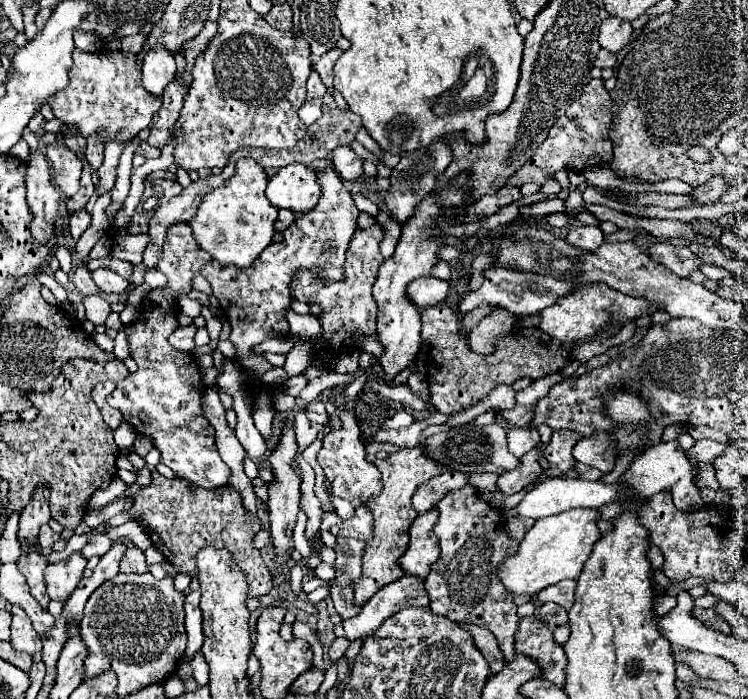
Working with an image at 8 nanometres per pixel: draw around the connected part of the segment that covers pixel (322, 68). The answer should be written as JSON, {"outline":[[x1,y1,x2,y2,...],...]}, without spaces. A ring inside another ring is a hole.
{"outline":[[334,48,334,50,326,52,326,54,322,54,322,56,318,58,318,62,314,64,314,70,320,74,320,78,322,78,322,82,326,84,326,88,328,88,330,94,334,92,334,84,332,84,334,74,332,74,332,68,334,68,334,64,336,64,336,60,338,60,340,56,342,56,342,50]]}

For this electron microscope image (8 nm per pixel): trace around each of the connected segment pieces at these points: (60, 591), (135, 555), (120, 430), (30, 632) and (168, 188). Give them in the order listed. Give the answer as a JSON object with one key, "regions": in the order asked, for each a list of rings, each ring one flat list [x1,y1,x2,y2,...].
{"regions":[[[74,552,68,560,50,564,44,572,48,596,52,600,54,598,66,600,72,594,72,590,78,586,80,578,82,578,82,572,86,568,86,562,88,560,80,552]],[[130,546,126,550,126,554,122,556,120,572,124,572,124,574,144,574,144,572,148,572,144,552,140,548,136,548,136,546]],[[122,422,116,430,114,430,114,440,118,444,118,448,132,448,132,442,136,438,134,428,128,422]],[[12,606,12,638,10,644,14,650,26,652,26,654,36,654,42,650,40,636,30,624,30,618,26,618,26,612,20,606]],[[160,180,160,186,164,188,164,196,162,196,160,204,168,202,170,198,174,198,176,194,180,194,180,192,182,192,182,186,180,186,178,182,170,182,170,180]]]}

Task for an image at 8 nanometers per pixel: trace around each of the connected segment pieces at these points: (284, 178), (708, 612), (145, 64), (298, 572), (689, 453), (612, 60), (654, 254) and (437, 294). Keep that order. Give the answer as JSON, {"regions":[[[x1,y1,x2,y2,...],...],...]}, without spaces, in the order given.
{"regions":[[[290,164,280,168,268,182,266,198,276,208,306,214,312,210,320,198,322,190,318,186,314,170,302,164]],[[694,606,692,612,694,612,694,618,698,618,704,626,708,626,708,628,712,628,716,632,722,632,722,634,732,634,730,624,714,608,698,608,698,606]],[[162,44,150,48,144,54,144,60,142,60,142,84,150,94,162,96,166,84,170,80,174,80,174,76,176,76,174,56]],[[296,564,290,568,290,586,292,586,292,592,294,594,300,594,302,592,302,578,304,578,304,572,302,568]],[[698,440,690,450,684,450,686,458,690,460,690,464,694,466,694,484,698,486,700,482,700,470,698,470,698,462,702,464,712,464,714,458,718,454,722,454,728,448,728,444,720,444,714,440]],[[600,50,594,58,596,68,612,68,614,64,616,64,616,56,612,52,606,52,606,50]],[[652,244,648,248,650,260,666,266,680,278,688,278,694,270,700,270,702,260,688,246,670,246,670,244]],[[416,278,414,282,410,282,410,286,406,286,406,296,410,300,414,300,414,306,418,306,418,310,436,306,440,302,446,300,450,292,450,284,438,278]]]}

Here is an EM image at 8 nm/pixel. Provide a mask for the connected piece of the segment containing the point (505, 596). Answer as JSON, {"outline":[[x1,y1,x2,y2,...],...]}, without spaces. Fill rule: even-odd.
{"outline":[[468,484,460,490,450,492,438,502,438,524,434,532,440,540,440,558,432,566,424,580,426,594,430,598,430,612,446,616,460,624,476,624,488,628,504,654,504,660,514,660,514,634,518,630,516,604,498,578,498,566,518,552,506,530,498,510,488,506,482,498,476,498,476,490],[508,606,508,610,506,610],[508,614,508,620,506,620]]}

